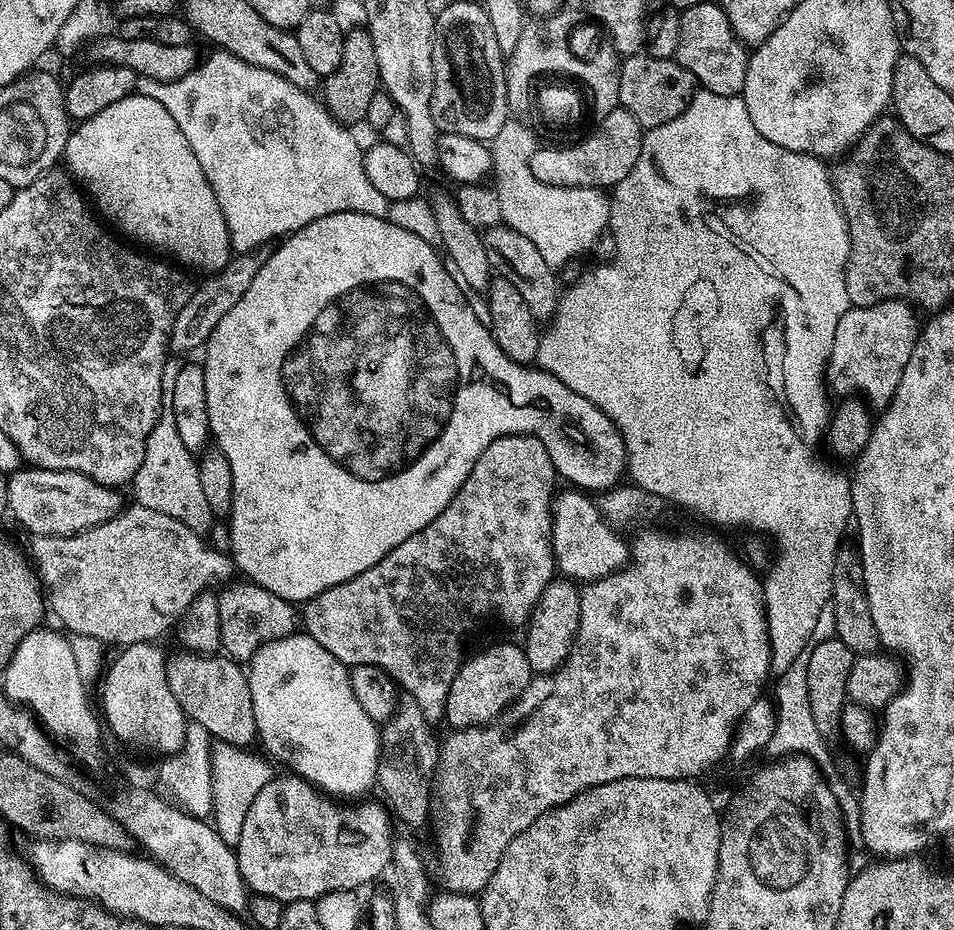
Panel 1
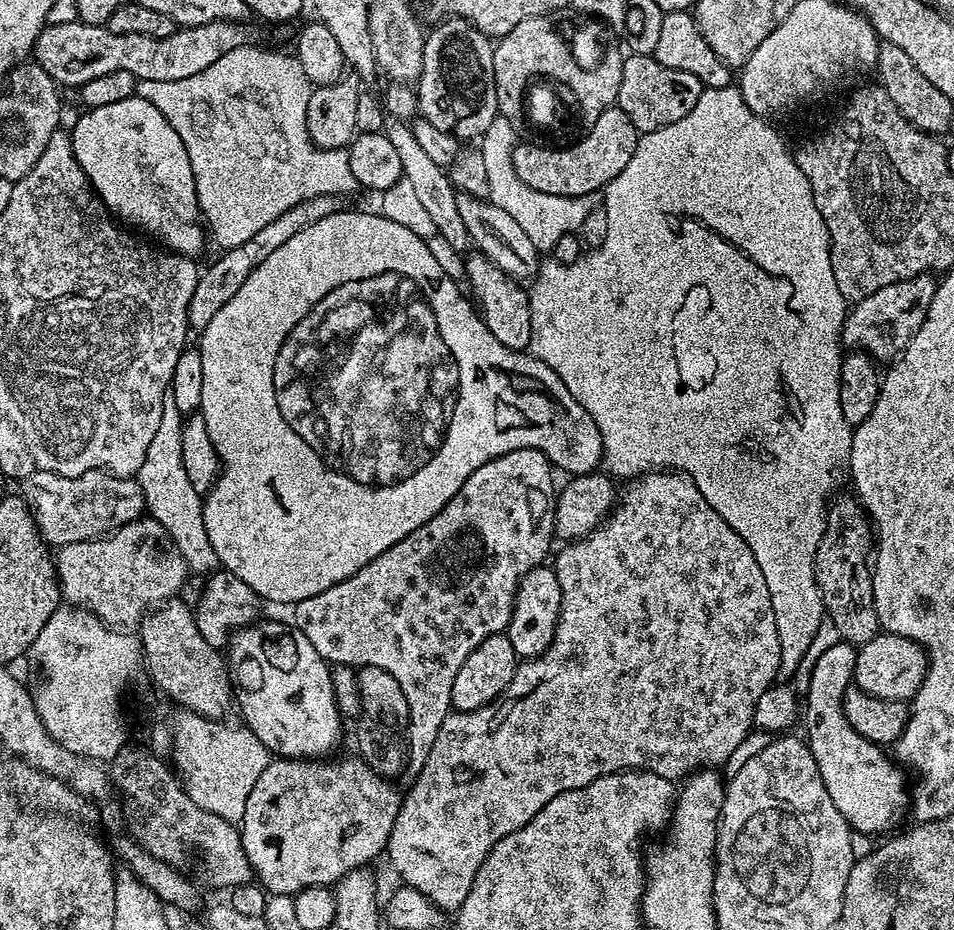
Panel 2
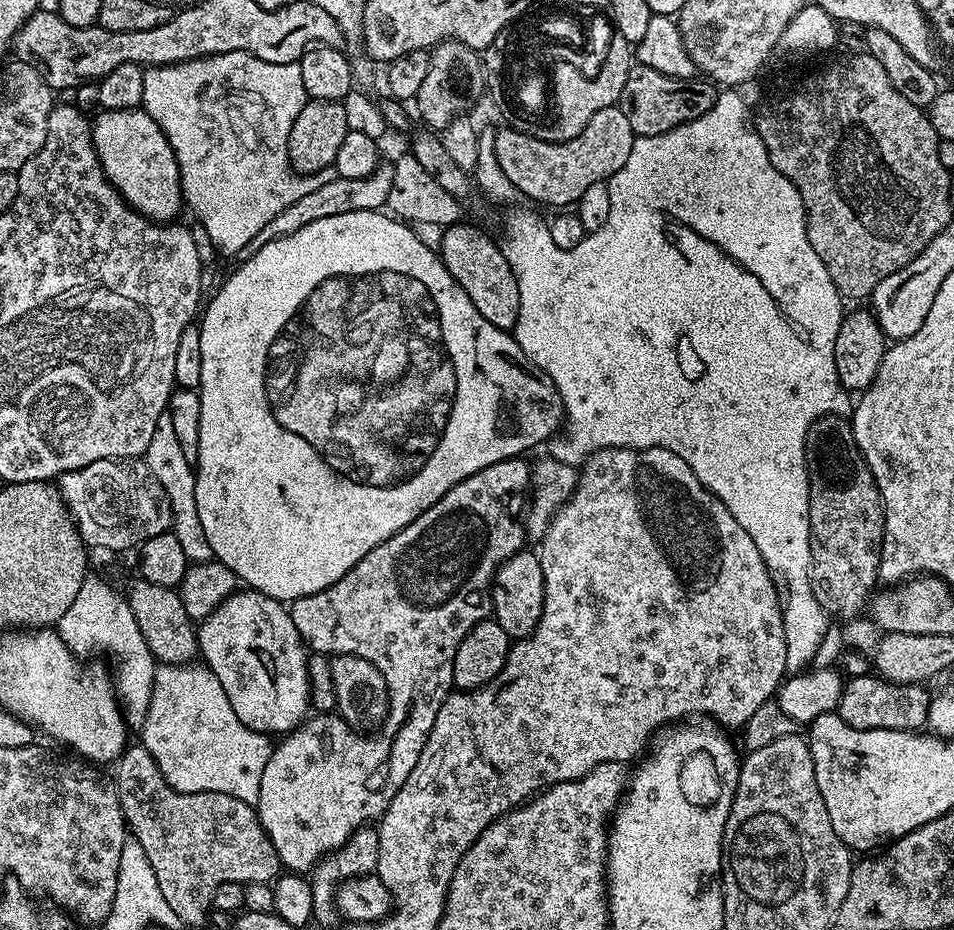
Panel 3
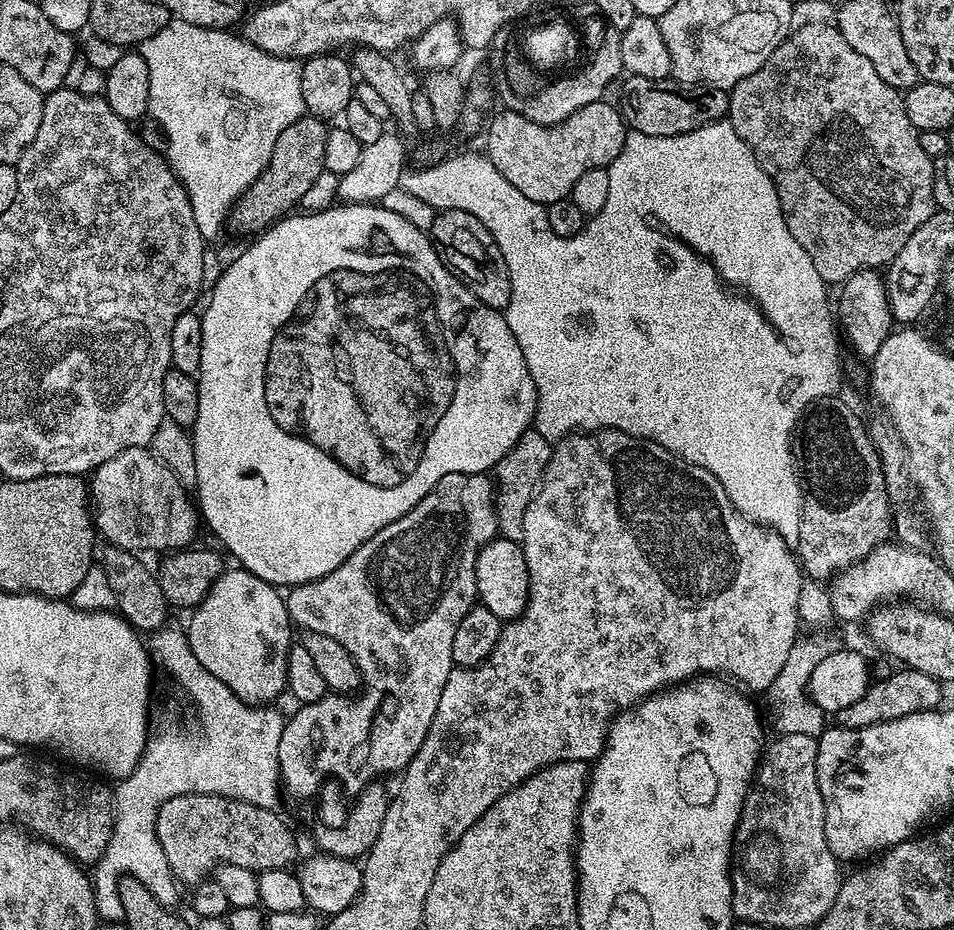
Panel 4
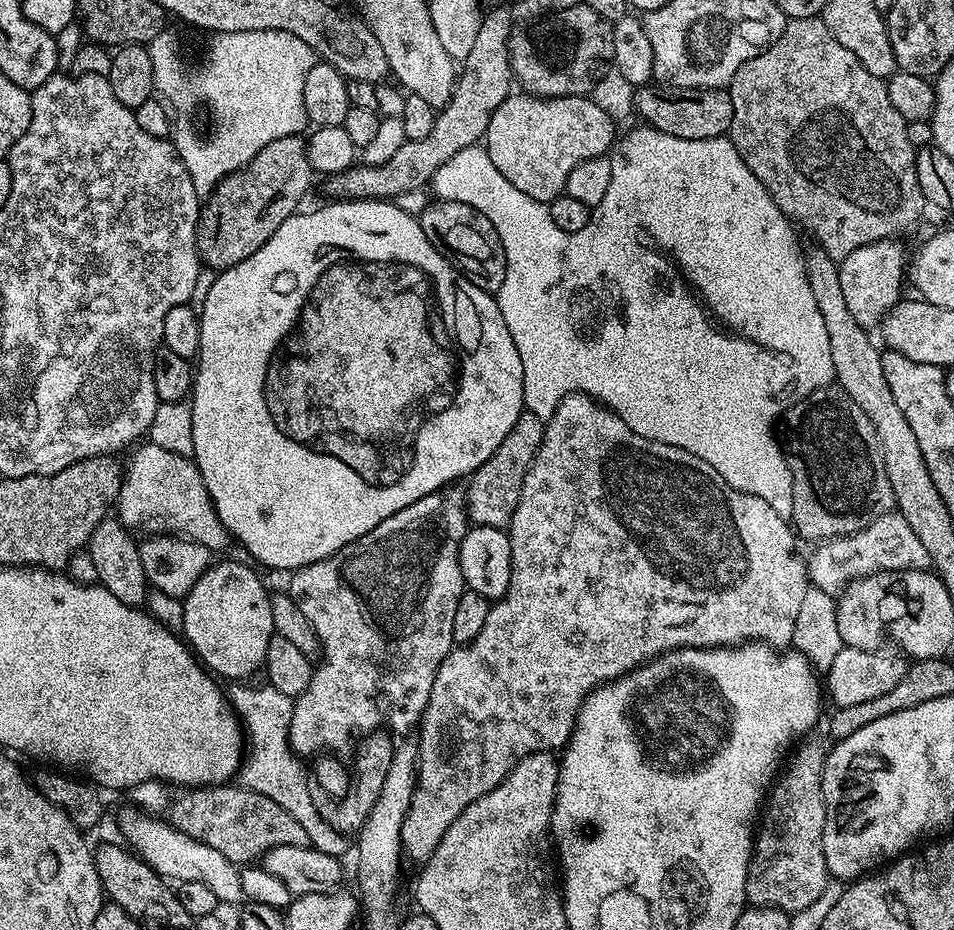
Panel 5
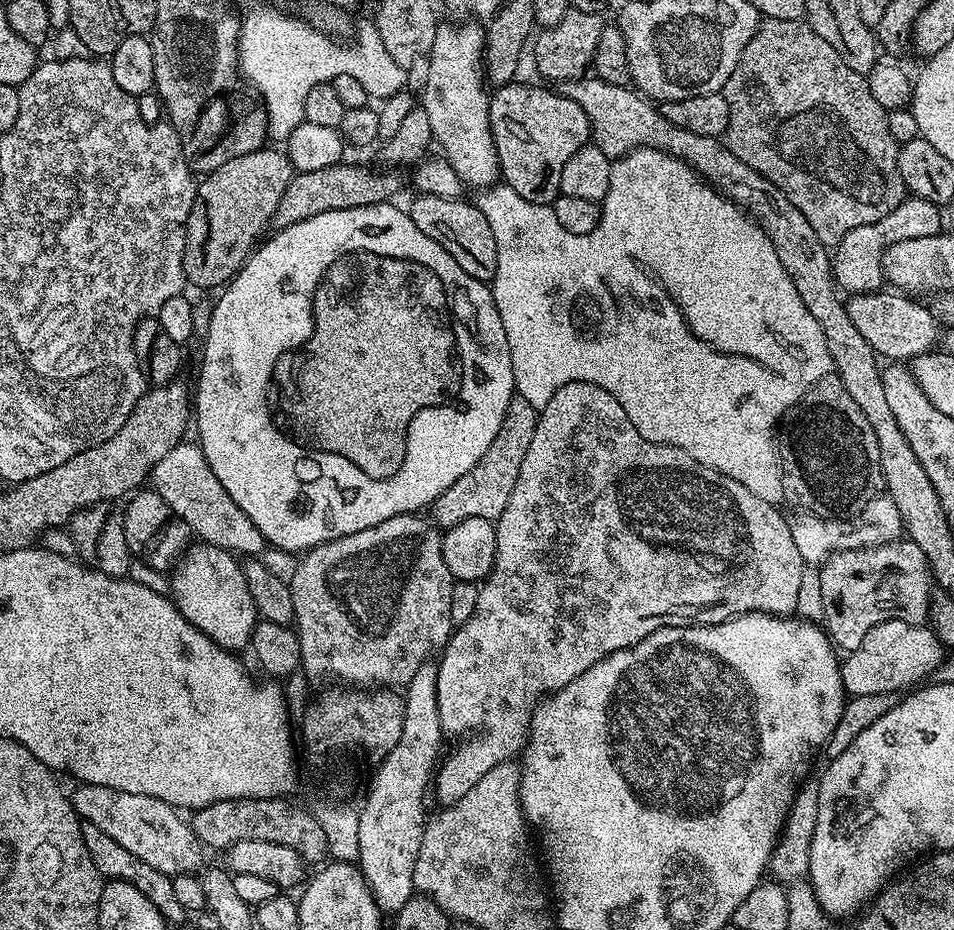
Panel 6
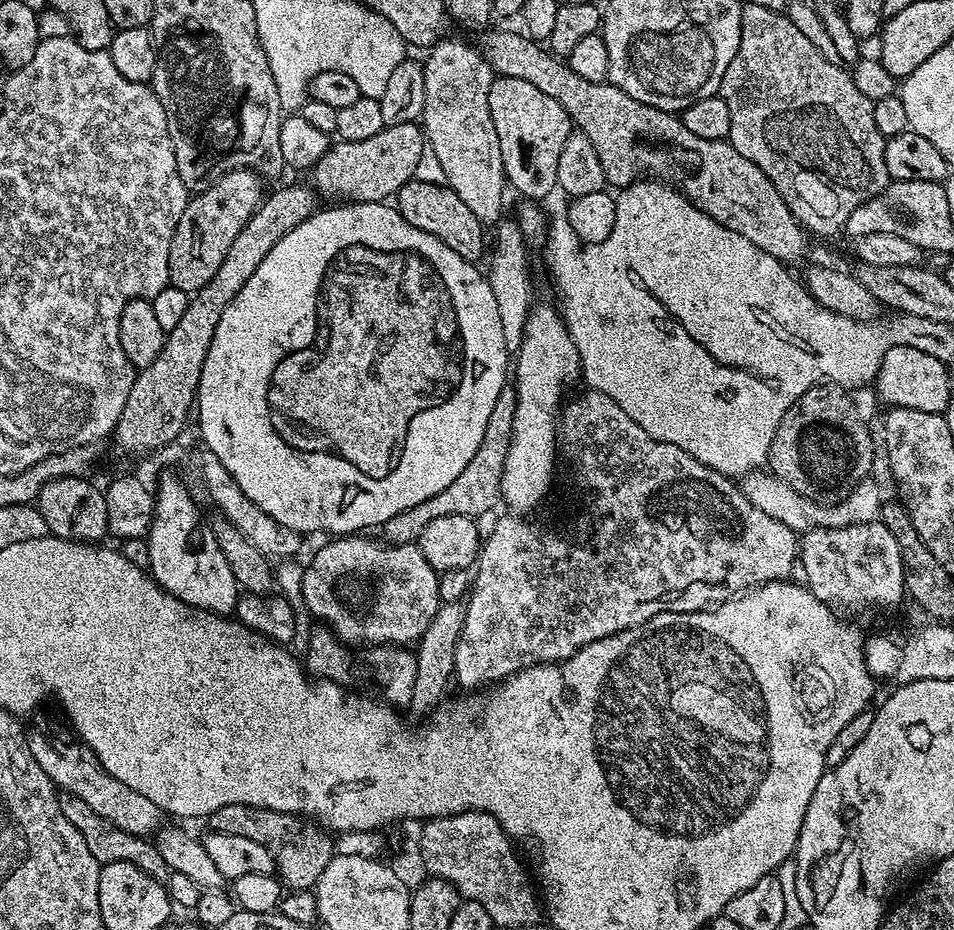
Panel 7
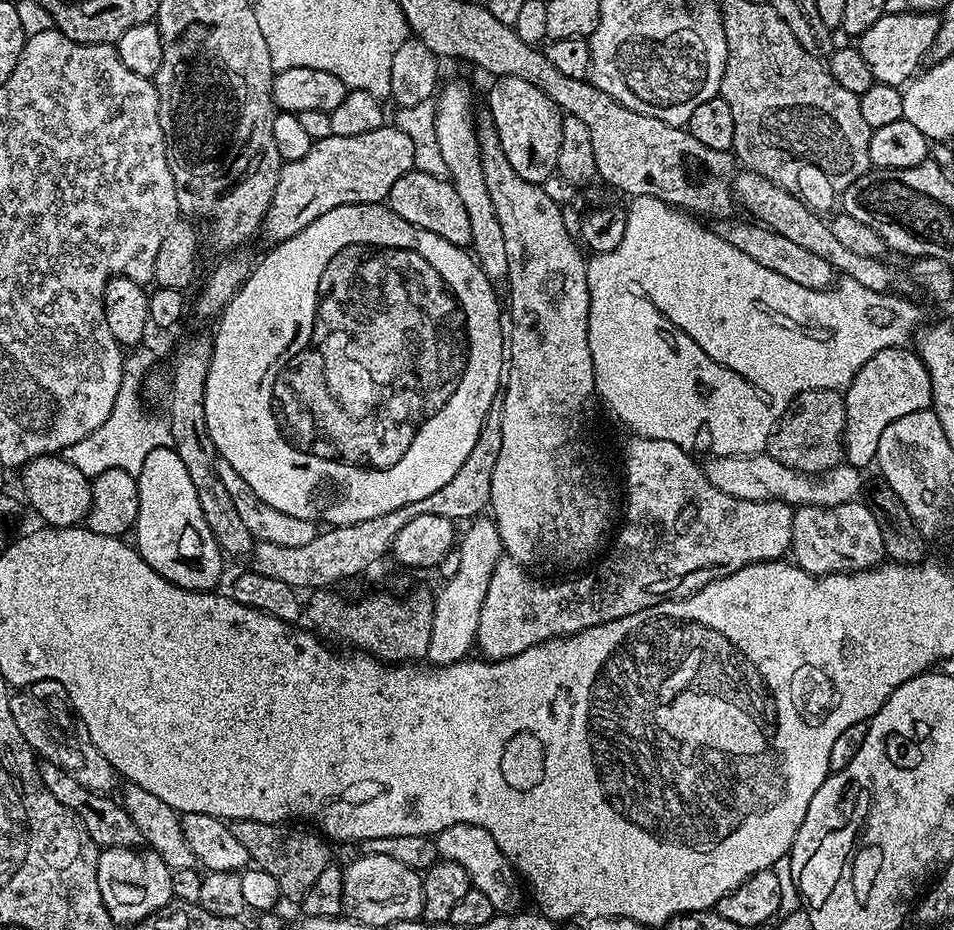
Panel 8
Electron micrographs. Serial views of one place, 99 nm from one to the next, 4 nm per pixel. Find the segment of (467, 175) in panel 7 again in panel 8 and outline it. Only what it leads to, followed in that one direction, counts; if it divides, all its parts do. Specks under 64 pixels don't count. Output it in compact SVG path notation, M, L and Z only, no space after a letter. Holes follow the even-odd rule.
M452 80L439 89L434 101L437 110L437 140L442 159L447 175L458 190L458 198L462 198L462 206L466 206L466 214L470 217L470 251L488 280L507 281L506 241L502 235L502 226L498 223L498 214L494 214L494 202L490 202L490 193L486 190L486 177L476 137L477 117L472 116L472 92L462 81Z

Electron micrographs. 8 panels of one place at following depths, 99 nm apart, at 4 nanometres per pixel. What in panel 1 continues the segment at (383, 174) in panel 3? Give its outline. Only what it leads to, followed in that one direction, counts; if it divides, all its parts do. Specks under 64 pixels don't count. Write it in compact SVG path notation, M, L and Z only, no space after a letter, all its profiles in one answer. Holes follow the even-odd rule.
M267 243L256 247L252 251L237 253L229 259L228 264L222 271L211 273L204 279L201 279L204 281L193 289L191 298L187 300L185 306L182 306L182 310L178 312L174 320L174 326L171 328L171 334L169 336L169 351L174 354L189 354L188 352L194 349L197 351L207 344L208 338L213 333L213 330L217 328L218 322L222 320L226 311L232 310L238 304L239 299L246 294L247 287L253 282L255 275L258 274L258 270L269 260L272 252L273 247Z

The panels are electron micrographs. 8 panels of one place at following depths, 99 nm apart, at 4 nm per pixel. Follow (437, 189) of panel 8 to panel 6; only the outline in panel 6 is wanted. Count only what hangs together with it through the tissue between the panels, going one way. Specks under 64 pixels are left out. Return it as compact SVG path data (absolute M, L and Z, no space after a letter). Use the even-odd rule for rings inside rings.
M419 193L417 200L410 207L410 215L414 226L426 234L426 238L434 238L466 274L475 280L491 281L496 272L498 250L494 242L494 233L490 230L490 222L486 222L486 214L477 208L475 203L464 201L464 198L452 199L438 197L437 194Z

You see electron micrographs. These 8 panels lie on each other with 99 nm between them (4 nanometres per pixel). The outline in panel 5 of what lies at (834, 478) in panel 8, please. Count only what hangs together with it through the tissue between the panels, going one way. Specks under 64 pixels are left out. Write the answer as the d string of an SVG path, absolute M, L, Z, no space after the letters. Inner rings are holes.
M893 510L884 516L878 517L870 526L858 530L849 536L835 536L833 540L825 540L817 543L812 552L812 557L807 557L808 578L810 584L821 588L833 598L840 593L851 580L860 576L868 576L871 572L901 572L907 568L932 568L930 554L922 542L918 542L918 534L910 530L906 518L902 518L899 512Z

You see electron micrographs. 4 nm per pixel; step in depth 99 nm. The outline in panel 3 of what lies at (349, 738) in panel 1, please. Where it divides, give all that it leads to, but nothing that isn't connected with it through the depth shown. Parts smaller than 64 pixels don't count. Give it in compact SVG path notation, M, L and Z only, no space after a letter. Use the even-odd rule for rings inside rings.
M251 590L233 592L206 619L199 621L196 647L199 659L222 682L222 690L226 690L226 698L230 698L234 714L238 714L240 721L250 726L250 730L265 734L287 734L309 715L309 653L306 651L304 639L294 626L291 611L281 601Z

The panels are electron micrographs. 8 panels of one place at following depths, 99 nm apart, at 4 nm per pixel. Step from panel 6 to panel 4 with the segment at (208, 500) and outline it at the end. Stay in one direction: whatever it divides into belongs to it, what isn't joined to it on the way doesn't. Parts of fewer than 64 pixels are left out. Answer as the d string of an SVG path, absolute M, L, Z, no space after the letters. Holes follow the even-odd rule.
M127 448L95 468L90 476L90 507L97 533L103 539L105 536L113 548L137 554L164 554L169 550L183 550L195 541L192 539L196 536L198 508L189 489L148 448Z

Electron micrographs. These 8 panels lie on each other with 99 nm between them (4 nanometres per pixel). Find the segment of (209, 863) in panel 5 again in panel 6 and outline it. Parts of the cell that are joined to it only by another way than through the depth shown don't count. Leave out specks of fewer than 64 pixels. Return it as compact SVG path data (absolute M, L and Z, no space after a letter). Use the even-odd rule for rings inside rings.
M77 783L75 787L76 789L71 789L70 799L72 808L81 821L98 826L98 830L102 830L110 838L114 838L114 842L118 842L118 846L130 850L130 854L134 854L134 858L142 858L142 862L146 862L146 866L154 866L154 870L162 870L162 874L171 877L180 876L183 872L196 874L205 867L206 849L204 845L192 833L191 823L185 817L183 820L180 817L183 815L172 805L162 802L158 798L150 798L146 794L126 794L126 790L114 790L106 786Z

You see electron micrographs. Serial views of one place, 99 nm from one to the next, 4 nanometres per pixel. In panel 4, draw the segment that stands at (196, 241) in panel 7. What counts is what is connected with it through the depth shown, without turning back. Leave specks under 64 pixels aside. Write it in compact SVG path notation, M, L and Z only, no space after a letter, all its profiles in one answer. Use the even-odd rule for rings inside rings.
M302 115L298 122L290 122L278 142L274 142L274 154L262 170L260 177L240 196L240 201L232 208L230 228L236 232L259 234L271 228L278 220L285 219L292 208L325 175L326 138L329 125L319 116Z

